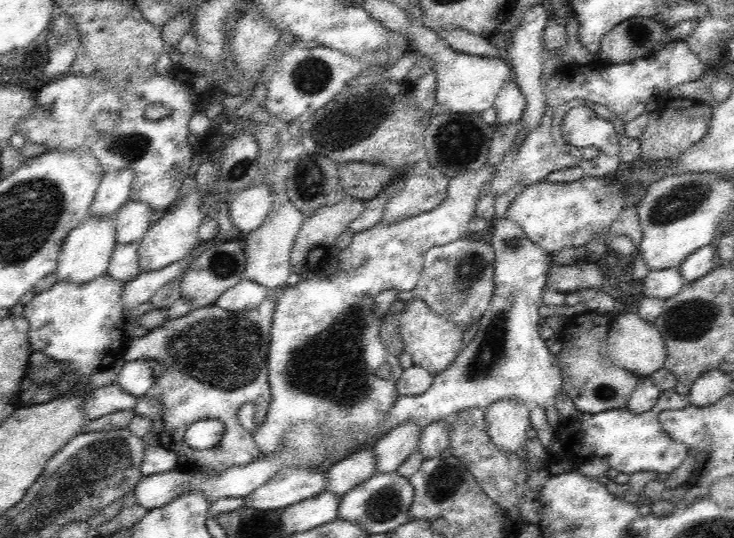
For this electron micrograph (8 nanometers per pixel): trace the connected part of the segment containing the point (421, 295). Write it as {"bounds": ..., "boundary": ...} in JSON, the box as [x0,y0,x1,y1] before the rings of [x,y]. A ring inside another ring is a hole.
{"bounds":[411,236,495,328],"boundary":[[[462,236],[445,246],[432,246],[425,255],[423,270],[411,290],[413,297],[422,300],[438,317],[464,328],[476,326],[490,306],[494,294],[495,252],[489,239],[467,240]]]}

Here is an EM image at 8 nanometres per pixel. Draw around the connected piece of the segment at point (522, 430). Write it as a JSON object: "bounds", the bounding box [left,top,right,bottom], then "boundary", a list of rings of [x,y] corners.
{"bounds":[485,398,536,453],"boundary":[[[501,398],[492,402],[485,409],[487,433],[498,449],[506,453],[522,453],[527,437],[526,429],[530,426],[529,416],[536,406],[530,402],[518,399]]]}

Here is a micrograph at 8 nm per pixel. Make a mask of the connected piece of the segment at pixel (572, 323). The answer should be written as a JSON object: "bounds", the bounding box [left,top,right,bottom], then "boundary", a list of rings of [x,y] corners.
{"bounds":[556,311,642,414],"boundary":[[[586,311],[570,318],[561,331],[562,348],[556,355],[562,371],[561,390],[581,412],[598,414],[611,408],[624,408],[636,386],[641,384],[642,378],[616,367],[607,357],[606,340],[613,317],[614,314]]]}

